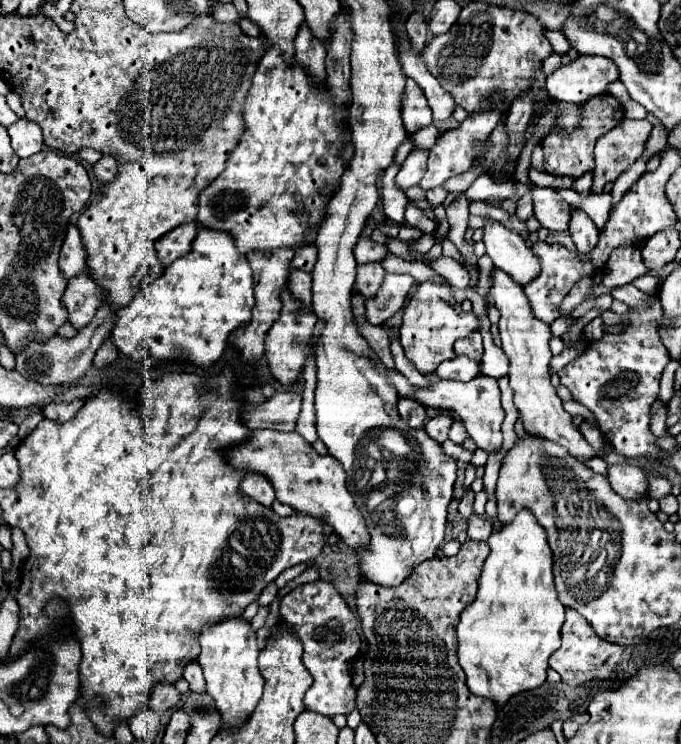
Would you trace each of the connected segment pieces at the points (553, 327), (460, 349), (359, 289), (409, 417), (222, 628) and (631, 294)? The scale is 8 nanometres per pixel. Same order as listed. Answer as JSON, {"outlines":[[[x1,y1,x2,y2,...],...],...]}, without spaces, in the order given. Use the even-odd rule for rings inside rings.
{"outlines":[[[557,318,557,320,553,320,551,324,549,324,549,330,551,330,551,334,553,336,563,336,565,334,565,330,571,326,571,320,569,318]],[[473,332,471,336,467,338,461,338,455,342,455,354,465,354,465,356,471,356,475,360,481,360,483,358,483,342,481,342,481,334,479,332]],[[379,262,375,264,359,264,357,266,357,280,353,284,353,290,361,296,375,296,381,280,385,276,385,270]],[[401,398,399,400,399,414,401,418,411,426,411,428,421,428,427,420,427,408,415,400,409,398]],[[235,618,207,626,203,628,199,644,201,654,197,662,203,668,203,676,207,680,207,694,215,700,215,708,221,714,221,726,235,728,245,724,263,692,263,678,257,668,257,636,251,624]],[[623,284,611,290,611,298,625,302,627,306,647,306,651,302,655,302,655,298,651,298,649,294,643,294,641,290,637,290,633,284]]]}

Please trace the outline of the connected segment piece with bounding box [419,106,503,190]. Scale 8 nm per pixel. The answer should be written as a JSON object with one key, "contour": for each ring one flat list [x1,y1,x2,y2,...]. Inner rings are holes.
{"contour":[[495,106,495,108,489,110,489,112,479,112,479,116,467,116,467,120,459,124,459,128,445,132,445,134,437,140,437,144,431,148,431,154,429,154,429,168,427,168,425,176,423,176,423,180,419,182,419,186,421,186,423,190,435,188,435,186,443,186,443,182,445,182,447,178,467,172,467,168,469,168,471,162,473,162,473,148,475,148,475,142,477,142,477,140,485,140,501,120,503,120,503,114,501,114,501,110]]}

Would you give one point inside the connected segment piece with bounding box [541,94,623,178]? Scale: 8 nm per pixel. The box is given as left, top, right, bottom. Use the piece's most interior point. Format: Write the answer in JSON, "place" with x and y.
{"place":[571,155]}

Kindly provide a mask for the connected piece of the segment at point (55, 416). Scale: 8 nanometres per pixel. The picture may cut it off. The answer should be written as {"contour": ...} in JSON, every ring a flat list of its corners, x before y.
{"contour":[[75,400,75,404,51,404,51,408,43,410,43,416,57,424,63,424,63,422,71,420,81,406,83,404,79,404,79,400]]}

